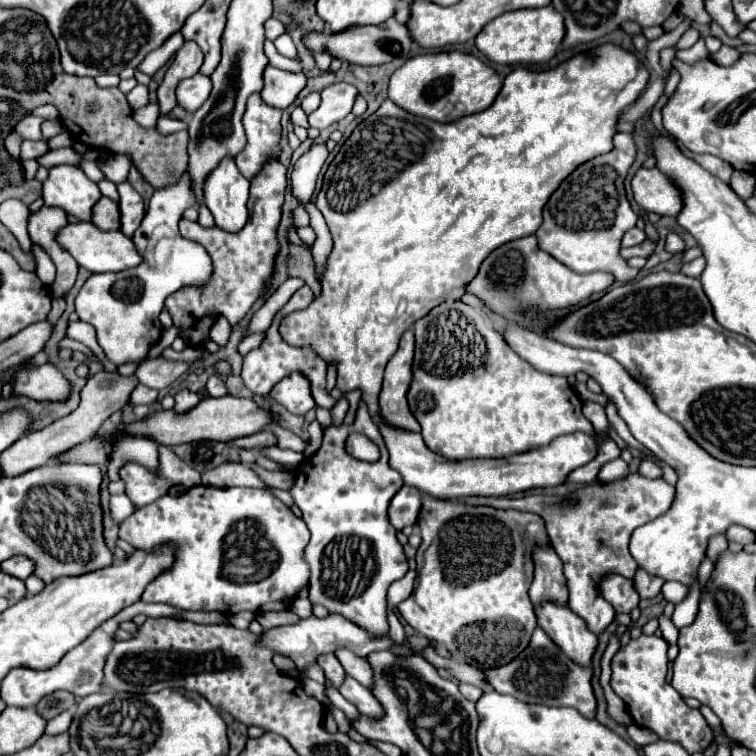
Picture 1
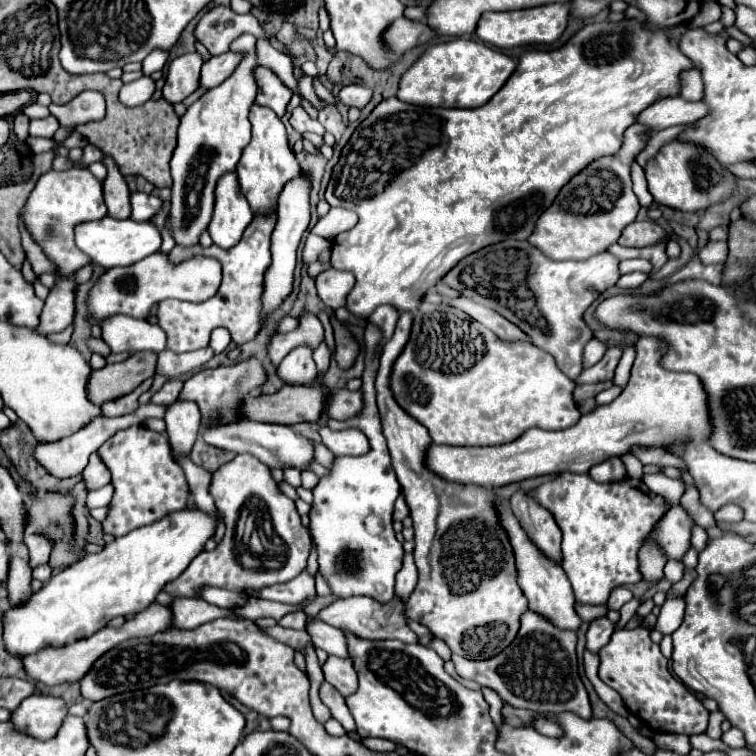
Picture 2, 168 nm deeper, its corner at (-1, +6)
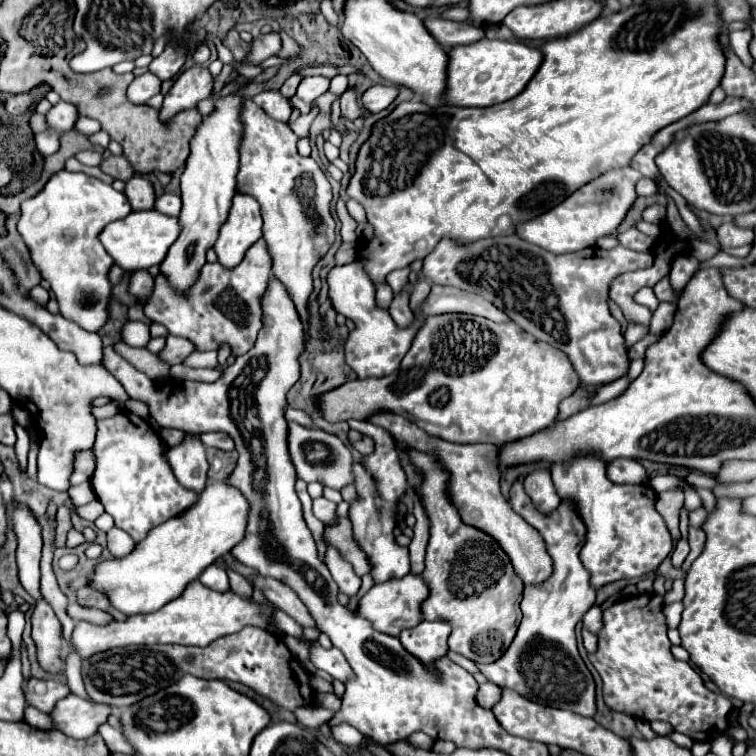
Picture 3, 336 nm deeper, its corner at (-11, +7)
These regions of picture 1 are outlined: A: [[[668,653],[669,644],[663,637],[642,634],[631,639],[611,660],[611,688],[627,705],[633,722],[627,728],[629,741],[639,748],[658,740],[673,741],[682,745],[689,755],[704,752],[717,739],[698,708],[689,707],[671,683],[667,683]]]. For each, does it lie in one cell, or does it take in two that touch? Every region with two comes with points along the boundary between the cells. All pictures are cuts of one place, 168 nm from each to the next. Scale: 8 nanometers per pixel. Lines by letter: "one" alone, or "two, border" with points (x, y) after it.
A: two, border (633, 724), (649, 728), (659, 739)

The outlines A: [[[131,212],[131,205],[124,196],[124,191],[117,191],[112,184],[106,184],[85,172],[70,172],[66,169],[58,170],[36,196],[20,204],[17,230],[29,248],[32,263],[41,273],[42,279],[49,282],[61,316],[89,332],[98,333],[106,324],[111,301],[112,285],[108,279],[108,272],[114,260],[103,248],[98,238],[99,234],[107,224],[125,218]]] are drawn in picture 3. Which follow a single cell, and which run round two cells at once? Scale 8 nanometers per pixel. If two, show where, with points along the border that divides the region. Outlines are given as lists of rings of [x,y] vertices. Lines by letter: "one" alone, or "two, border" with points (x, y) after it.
A: one

